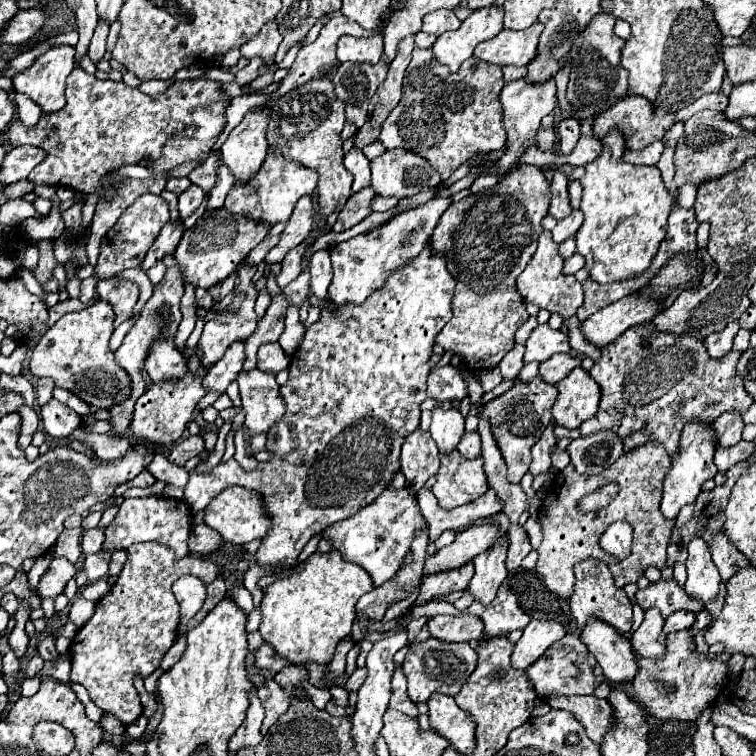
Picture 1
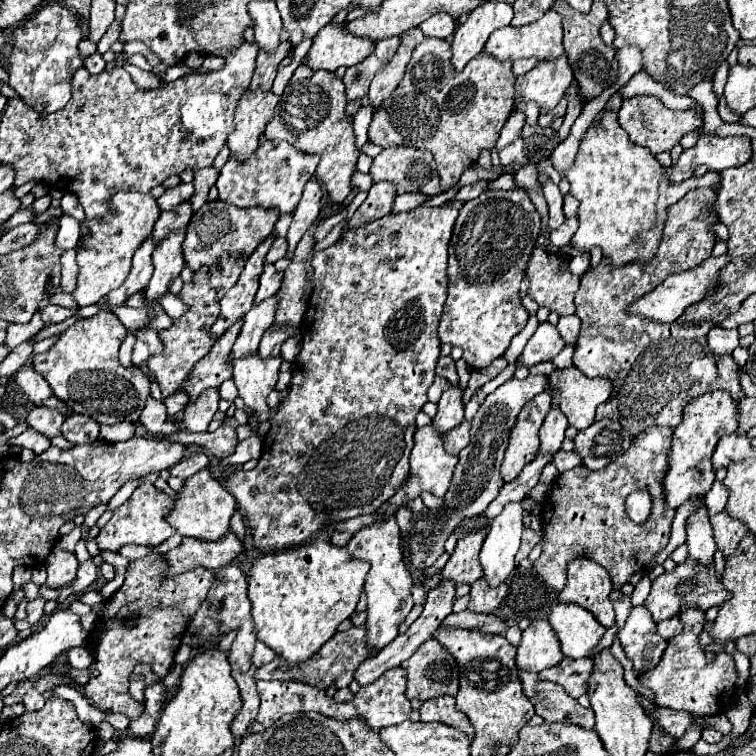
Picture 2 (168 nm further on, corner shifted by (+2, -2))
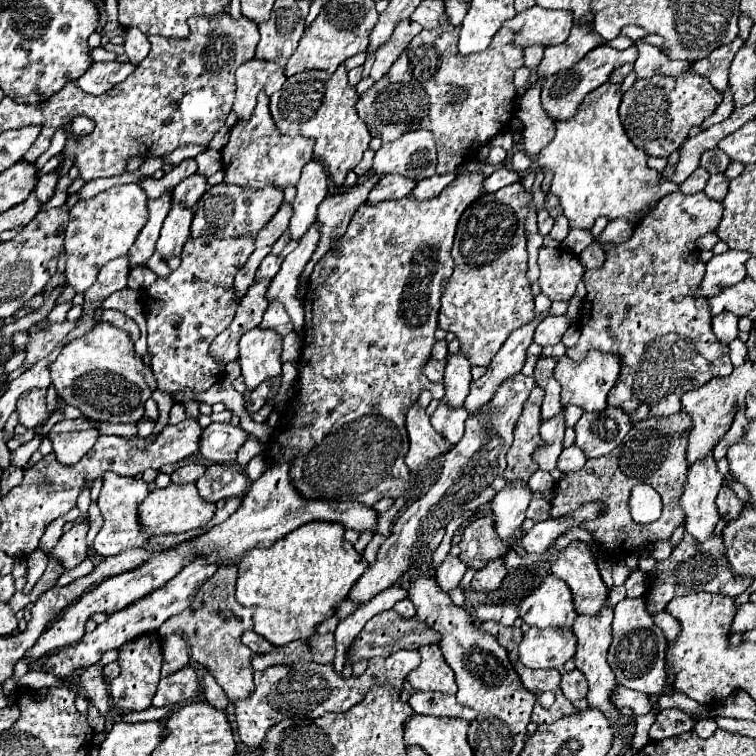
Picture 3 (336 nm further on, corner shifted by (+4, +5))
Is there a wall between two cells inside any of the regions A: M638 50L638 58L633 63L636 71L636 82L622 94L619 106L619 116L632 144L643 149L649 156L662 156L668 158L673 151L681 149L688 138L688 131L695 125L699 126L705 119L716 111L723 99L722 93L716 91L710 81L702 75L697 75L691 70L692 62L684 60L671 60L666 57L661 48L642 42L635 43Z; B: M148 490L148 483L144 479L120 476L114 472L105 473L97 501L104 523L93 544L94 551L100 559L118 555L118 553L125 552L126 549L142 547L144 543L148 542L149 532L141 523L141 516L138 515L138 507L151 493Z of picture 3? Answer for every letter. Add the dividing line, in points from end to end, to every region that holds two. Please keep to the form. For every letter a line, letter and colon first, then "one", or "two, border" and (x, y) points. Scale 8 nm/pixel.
A: two, border (690, 70), (688, 69), (676, 77), (653, 75), (648, 78), (637, 79)
B: one

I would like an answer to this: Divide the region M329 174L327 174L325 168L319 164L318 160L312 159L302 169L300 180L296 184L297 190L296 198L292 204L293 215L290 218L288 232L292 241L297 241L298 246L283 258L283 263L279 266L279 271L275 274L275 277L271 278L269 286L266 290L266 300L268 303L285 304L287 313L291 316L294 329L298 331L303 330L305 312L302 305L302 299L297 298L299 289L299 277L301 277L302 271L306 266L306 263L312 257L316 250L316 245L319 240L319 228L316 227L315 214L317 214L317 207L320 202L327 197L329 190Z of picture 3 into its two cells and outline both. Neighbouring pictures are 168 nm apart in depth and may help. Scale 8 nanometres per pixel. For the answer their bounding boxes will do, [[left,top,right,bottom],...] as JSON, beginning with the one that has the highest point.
[[287,159,329,241],[266,223,319,330]]

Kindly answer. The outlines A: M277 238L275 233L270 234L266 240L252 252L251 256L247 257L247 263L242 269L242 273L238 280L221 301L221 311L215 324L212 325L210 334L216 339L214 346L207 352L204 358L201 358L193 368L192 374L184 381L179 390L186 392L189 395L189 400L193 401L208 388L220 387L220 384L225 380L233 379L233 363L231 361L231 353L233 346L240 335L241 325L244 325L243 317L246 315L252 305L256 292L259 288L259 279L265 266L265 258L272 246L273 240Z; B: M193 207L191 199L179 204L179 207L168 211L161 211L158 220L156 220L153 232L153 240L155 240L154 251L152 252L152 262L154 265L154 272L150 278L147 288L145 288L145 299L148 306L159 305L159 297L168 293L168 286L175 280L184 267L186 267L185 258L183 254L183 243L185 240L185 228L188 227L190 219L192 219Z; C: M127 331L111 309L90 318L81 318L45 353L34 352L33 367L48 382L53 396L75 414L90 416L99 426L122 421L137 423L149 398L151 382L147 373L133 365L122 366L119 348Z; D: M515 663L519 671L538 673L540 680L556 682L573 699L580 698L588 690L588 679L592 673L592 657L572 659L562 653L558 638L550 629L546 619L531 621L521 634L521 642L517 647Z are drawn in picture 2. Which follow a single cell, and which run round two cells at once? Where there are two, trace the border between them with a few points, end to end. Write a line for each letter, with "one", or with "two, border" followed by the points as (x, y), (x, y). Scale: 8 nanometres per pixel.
A: two, border (242, 318), (240, 317), (216, 339)
B: two, border (184, 230), (175, 229), (171, 231), (157, 245)
C: one
D: two, border (564, 657), (551, 666), (538, 673)

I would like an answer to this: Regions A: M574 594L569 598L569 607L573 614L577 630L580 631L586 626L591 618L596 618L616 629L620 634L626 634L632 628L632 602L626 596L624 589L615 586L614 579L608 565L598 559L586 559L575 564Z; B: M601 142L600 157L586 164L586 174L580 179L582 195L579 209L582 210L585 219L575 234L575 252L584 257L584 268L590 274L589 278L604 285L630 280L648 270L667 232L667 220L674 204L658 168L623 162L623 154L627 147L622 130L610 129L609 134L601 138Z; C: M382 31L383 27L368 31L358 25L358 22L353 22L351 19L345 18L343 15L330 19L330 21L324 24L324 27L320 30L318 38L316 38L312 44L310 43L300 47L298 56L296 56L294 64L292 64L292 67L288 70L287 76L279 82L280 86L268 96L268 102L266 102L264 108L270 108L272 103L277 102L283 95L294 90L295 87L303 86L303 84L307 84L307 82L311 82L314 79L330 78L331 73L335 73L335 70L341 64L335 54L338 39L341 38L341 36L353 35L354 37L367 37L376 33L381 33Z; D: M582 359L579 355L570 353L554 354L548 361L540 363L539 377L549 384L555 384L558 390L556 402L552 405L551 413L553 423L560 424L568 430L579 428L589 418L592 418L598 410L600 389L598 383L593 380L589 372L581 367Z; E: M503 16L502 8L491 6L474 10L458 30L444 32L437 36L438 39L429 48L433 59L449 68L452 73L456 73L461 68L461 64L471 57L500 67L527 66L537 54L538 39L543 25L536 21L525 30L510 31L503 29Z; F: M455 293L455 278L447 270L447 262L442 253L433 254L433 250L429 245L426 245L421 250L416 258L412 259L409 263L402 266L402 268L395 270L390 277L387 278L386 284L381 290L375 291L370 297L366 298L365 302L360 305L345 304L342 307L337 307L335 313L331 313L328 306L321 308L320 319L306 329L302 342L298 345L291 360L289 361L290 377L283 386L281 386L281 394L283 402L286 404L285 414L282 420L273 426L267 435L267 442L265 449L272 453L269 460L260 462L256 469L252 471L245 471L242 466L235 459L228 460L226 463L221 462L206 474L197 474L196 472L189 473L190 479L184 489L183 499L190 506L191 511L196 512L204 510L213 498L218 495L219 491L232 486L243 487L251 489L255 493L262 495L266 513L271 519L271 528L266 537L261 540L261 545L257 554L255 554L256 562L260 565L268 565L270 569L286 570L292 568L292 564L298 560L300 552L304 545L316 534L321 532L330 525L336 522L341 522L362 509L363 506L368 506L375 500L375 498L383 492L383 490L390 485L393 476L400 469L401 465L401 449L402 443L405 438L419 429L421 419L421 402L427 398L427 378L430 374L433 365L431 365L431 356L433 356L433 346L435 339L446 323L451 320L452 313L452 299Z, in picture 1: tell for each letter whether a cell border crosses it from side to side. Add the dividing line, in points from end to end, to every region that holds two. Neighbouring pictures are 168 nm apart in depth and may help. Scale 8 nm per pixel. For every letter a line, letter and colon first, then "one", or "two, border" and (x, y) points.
A: one
B: one
C: one
D: two, border (580, 367), (574, 367), (555, 385)
E: two, border (502, 28), (489, 39), (482, 40), (473, 49), (473, 56)
F: one

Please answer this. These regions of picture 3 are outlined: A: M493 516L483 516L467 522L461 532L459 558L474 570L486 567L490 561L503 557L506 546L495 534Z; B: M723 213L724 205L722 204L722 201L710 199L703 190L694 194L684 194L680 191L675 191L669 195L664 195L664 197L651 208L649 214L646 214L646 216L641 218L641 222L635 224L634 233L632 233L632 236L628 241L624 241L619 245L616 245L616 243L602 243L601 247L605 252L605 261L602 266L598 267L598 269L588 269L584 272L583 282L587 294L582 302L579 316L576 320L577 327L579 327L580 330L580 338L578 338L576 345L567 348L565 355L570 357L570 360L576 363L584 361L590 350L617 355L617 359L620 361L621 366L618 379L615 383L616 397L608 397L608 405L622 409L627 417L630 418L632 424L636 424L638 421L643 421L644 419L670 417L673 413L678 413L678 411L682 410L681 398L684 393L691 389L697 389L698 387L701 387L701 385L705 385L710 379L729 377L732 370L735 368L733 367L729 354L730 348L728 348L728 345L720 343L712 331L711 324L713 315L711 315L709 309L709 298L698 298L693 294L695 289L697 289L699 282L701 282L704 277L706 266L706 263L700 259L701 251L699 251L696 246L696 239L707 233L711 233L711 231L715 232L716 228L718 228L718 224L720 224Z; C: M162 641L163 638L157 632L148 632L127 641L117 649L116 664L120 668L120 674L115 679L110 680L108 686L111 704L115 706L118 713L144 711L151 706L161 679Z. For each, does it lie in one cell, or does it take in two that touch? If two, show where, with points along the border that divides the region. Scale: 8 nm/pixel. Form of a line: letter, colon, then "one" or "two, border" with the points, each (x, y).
A: one
B: one
C: one

